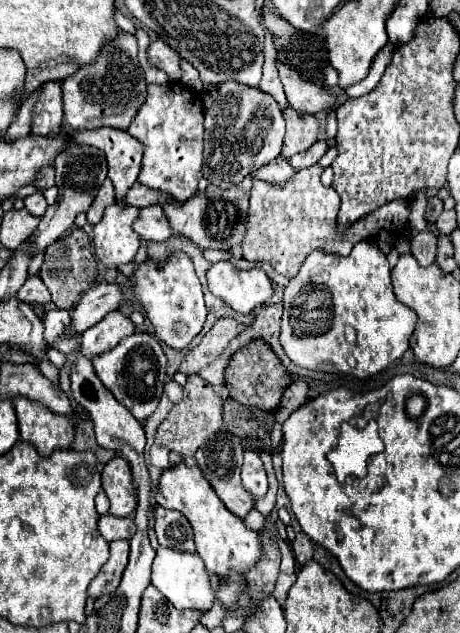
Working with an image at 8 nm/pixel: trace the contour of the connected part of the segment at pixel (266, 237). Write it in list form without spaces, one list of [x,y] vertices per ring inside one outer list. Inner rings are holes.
[[[315,164],[293,172],[293,176],[281,184],[253,180],[249,210],[247,210],[247,230],[241,244],[243,258],[251,262],[265,260],[281,276],[293,278],[313,250],[349,256],[349,252],[357,242],[375,240],[379,230],[387,230],[395,234],[409,226],[411,200],[395,200],[371,212],[371,216],[355,222],[355,226],[351,226],[347,234],[341,236],[335,228],[335,220],[339,212],[339,196],[335,192],[327,192],[327,188],[321,184],[323,170],[325,168],[321,164]]]

